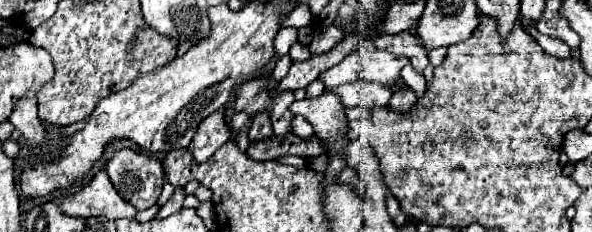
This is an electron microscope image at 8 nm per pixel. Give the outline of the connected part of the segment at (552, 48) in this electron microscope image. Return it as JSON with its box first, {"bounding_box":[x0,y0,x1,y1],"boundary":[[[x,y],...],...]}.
{"bounding_box":[535,34,571,58],"boundary":[[[537,34],[535,40],[537,40],[537,42],[541,44],[541,48],[543,48],[547,54],[551,54],[551,56],[557,56],[557,58],[567,58],[567,56],[571,56],[571,48],[569,48],[565,42],[561,42],[561,40],[553,40],[553,38],[547,38],[547,36],[541,36],[541,34]]]}

